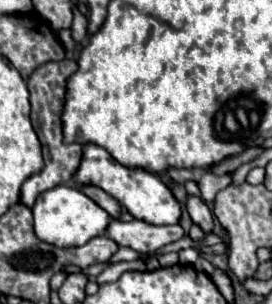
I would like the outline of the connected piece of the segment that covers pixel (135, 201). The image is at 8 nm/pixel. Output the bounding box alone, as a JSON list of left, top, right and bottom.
[72,143,180,225]

